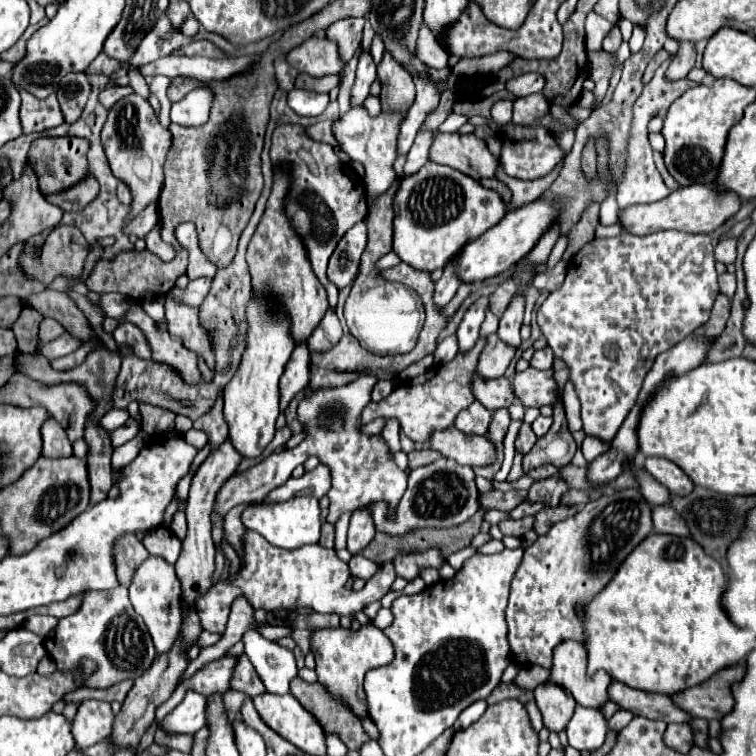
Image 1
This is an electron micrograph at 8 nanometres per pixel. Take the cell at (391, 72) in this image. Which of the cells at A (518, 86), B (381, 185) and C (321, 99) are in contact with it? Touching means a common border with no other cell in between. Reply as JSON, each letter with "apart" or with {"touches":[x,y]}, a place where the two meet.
{"A":"apart","B":{"touches":[395,107]},"C":"apart"}

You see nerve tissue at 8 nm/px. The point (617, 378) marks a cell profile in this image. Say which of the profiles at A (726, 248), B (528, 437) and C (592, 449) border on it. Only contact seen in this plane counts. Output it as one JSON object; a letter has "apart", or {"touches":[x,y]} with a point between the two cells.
{"A":{"touches":[713,252]},"B":"apart","C":{"touches":[599,438]}}

